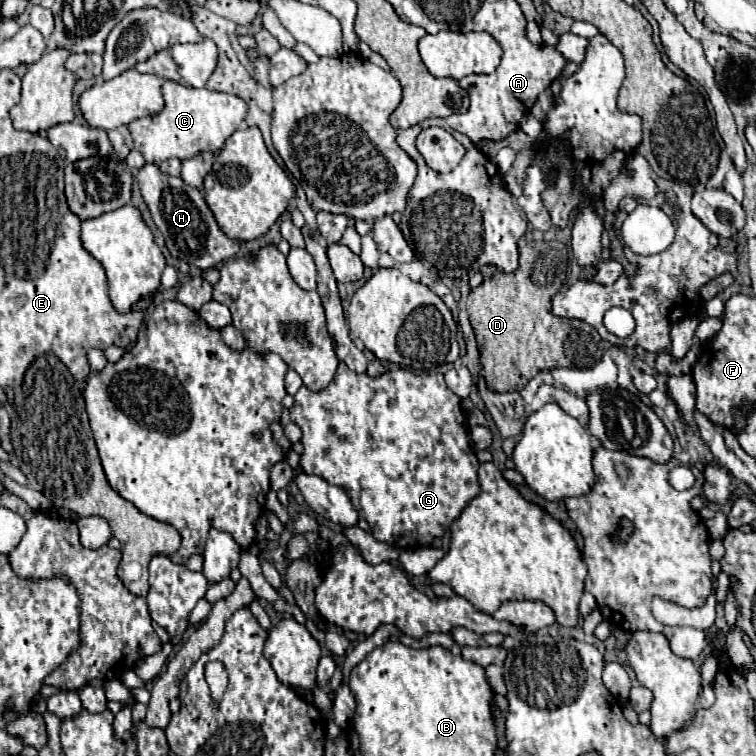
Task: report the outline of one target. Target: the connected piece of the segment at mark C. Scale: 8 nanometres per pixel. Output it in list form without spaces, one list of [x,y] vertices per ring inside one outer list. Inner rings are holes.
[[[163,82],[165,108],[147,118],[139,118],[129,124],[131,136],[135,140],[135,150],[139,150],[147,162],[159,164],[169,158],[187,160],[201,152],[219,152],[225,140],[237,130],[237,126],[247,116],[247,104],[233,94],[213,92],[207,88],[187,88],[177,82]]]

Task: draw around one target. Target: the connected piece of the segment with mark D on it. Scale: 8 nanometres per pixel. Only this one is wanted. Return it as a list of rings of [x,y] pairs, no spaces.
[[[557,240],[527,242],[519,250],[519,266],[525,268],[485,278],[481,286],[471,290],[467,302],[481,364],[487,372],[485,380],[493,392],[521,390],[537,372],[557,368],[563,362],[563,342],[571,330],[569,318],[551,314],[551,300],[559,292],[563,274],[567,272],[565,244]]]

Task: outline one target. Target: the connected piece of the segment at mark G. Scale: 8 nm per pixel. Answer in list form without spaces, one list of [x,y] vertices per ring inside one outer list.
[[[343,362],[337,368],[337,374],[333,378],[333,382],[329,384],[329,388],[321,390],[321,392],[311,392],[309,388],[301,386],[299,392],[295,394],[295,404],[291,406],[291,420],[301,428],[303,432],[303,446],[305,452],[301,456],[301,468],[307,474],[317,474],[321,478],[325,478],[329,484],[341,486],[351,499],[354,508],[357,510],[359,517],[369,522],[371,526],[371,536],[379,542],[387,542],[387,544],[395,544],[399,548],[419,548],[419,546],[429,546],[433,538],[441,538],[445,534],[445,530],[451,526],[453,520],[457,520],[463,512],[463,508],[479,494],[479,480],[477,480],[477,468],[479,468],[479,460],[475,450],[471,448],[469,442],[469,430],[467,430],[467,418],[461,410],[461,398],[455,396],[441,373],[429,373],[425,370],[417,372],[412,368],[396,367],[391,370],[371,378],[367,374],[357,374],[353,370],[349,370]]]

